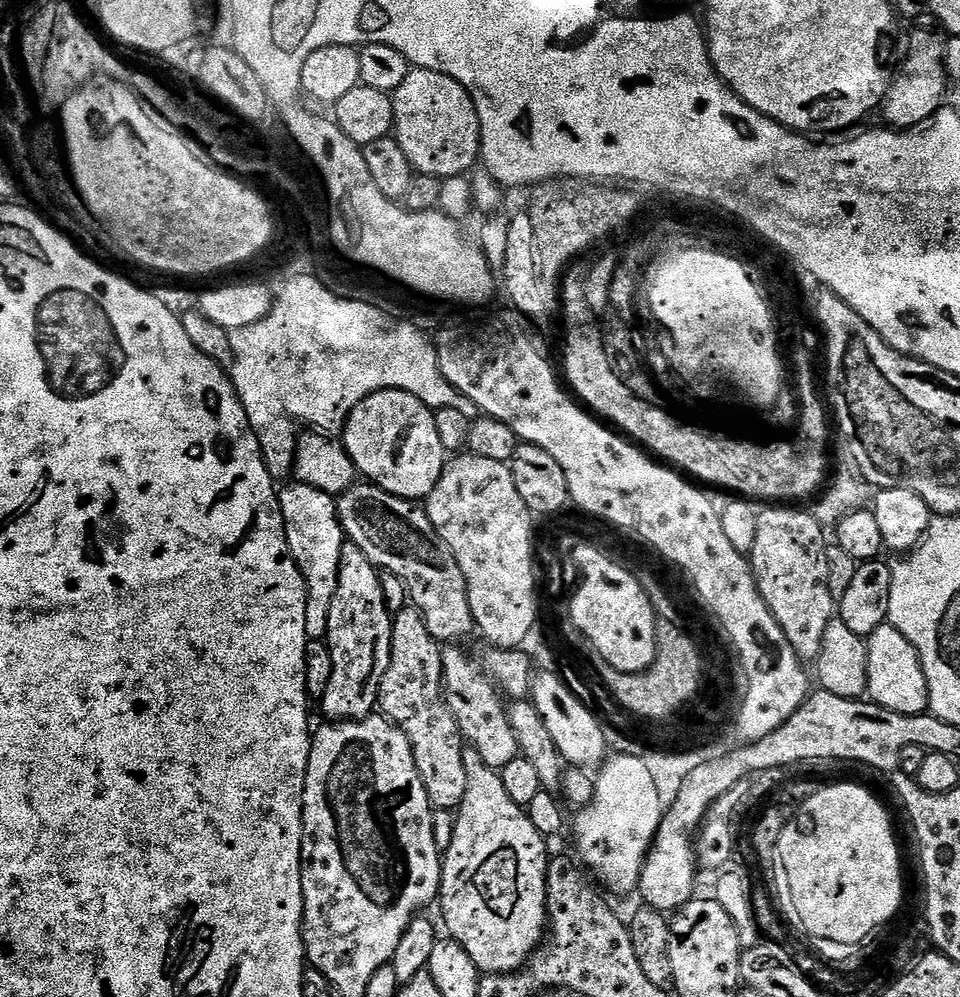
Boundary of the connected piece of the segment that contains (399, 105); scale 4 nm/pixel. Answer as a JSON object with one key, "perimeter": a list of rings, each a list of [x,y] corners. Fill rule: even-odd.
{"perimeter":[[[412,68],[391,98],[394,139],[419,175],[445,178],[473,171],[472,163],[480,155],[480,123],[474,102],[461,84],[441,72]]]}

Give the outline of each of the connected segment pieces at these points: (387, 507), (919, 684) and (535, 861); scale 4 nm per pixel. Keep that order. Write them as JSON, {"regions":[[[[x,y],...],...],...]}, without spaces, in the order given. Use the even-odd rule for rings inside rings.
{"regions":[[[[375,486],[353,487],[338,502],[340,524],[345,537],[381,573],[389,572],[404,583],[411,603],[422,614],[426,630],[434,634],[441,645],[456,646],[474,632],[472,611],[466,578],[454,554],[440,541],[428,523],[427,511],[415,512],[415,507],[401,502],[397,496]]],[[[885,622],[866,638],[868,690],[871,703],[903,716],[922,716],[929,711],[928,683],[916,648],[895,626]]],[[[475,763],[468,772],[468,789],[466,790],[466,798],[458,809],[458,815],[455,817],[456,825],[454,826],[453,841],[447,851],[443,853],[444,873],[440,879],[440,894],[438,897],[438,908],[444,911],[444,924],[448,927],[447,935],[451,939],[457,940],[462,946],[462,950],[466,950],[466,954],[470,954],[470,958],[474,958],[474,966],[480,968],[484,974],[503,974],[505,972],[517,972],[519,968],[524,967],[528,963],[528,957],[540,947],[546,936],[548,926],[548,891],[546,890],[546,878],[548,877],[548,846],[545,837],[534,826],[534,822],[530,822],[527,811],[514,802],[514,798],[510,798],[510,794],[506,794],[506,786],[502,786],[502,778],[497,769],[486,766],[482,763]]]]}

